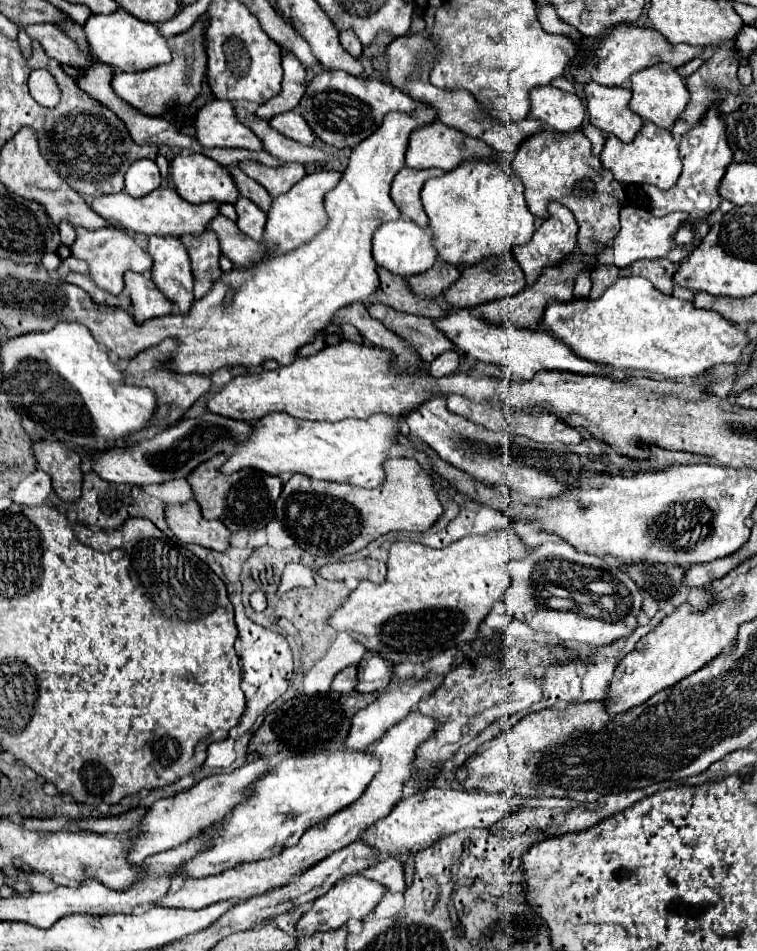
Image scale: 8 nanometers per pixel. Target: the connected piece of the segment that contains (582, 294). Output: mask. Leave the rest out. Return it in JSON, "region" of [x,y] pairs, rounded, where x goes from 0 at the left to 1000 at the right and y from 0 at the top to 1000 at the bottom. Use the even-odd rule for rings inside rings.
{"region":[[[771,286],[771,288],[764,288],[764,290],[761,290],[758,311],[761,311],[761,313],[777,313],[777,309],[779,309],[779,288]]]}

